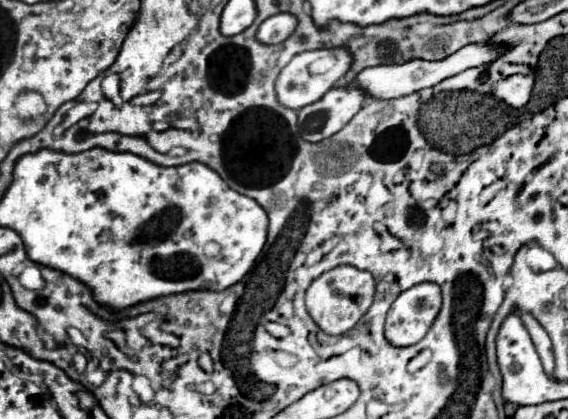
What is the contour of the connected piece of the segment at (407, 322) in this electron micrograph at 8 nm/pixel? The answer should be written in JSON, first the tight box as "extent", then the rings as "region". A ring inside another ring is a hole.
{"extent":[385,282,441,348],"region":[[[435,282],[417,284],[397,296],[387,312],[385,338],[397,348],[417,344],[441,310],[441,288]]]}

